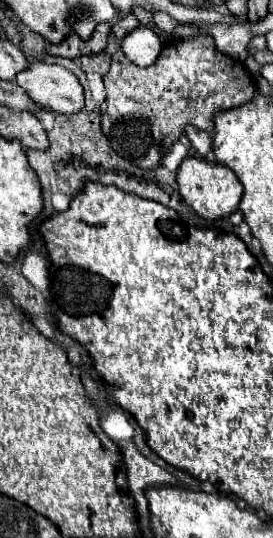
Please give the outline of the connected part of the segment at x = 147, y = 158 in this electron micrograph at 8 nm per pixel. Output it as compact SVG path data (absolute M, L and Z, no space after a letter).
M212 36L168 42L176 44L166 44L158 60L148 68L132 64L118 50L104 76L108 108L102 114L102 130L116 154L144 170L152 170L162 162L162 156L182 134L186 124L194 124L200 130L214 130L212 120L216 112L246 104L256 92L252 74L244 70L242 62L220 52Z

